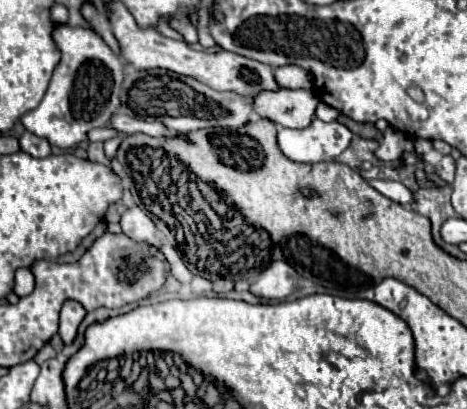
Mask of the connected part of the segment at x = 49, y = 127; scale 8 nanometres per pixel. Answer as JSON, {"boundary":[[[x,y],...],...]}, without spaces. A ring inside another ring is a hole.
{"boundary":[[[56,23],[52,39],[60,51],[60,63],[54,69],[50,87],[42,103],[20,117],[22,125],[38,137],[48,139],[50,145],[72,149],[76,143],[86,141],[86,133],[96,127],[106,127],[108,119],[120,111],[120,85],[122,61],[90,27],[70,27]]]}

